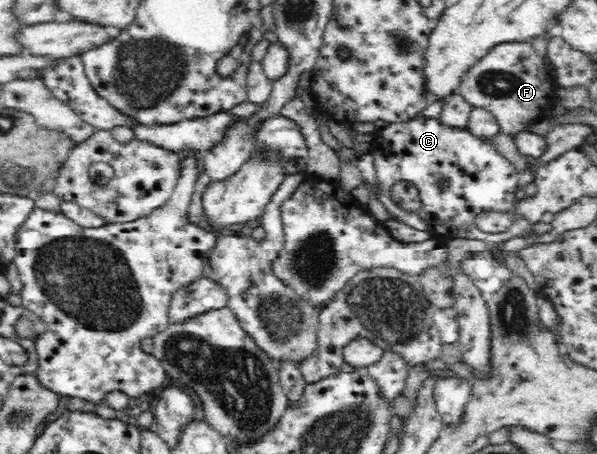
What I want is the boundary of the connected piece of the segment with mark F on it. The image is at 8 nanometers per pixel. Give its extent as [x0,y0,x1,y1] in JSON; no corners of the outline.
[456,41,555,136]

